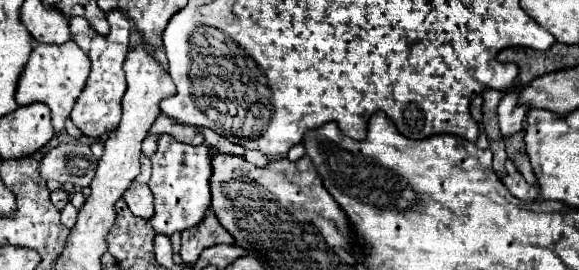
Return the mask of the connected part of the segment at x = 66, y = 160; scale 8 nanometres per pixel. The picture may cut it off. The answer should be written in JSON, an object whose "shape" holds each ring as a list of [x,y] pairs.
{"shape":[[[80,141],[60,143],[50,149],[40,161],[40,175],[46,181],[58,181],[60,185],[80,185],[88,187],[96,175],[98,159],[92,155],[90,147]]]}

